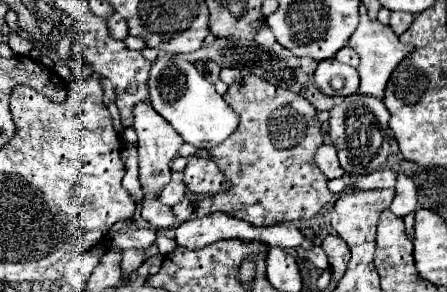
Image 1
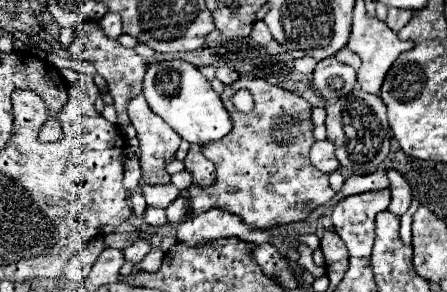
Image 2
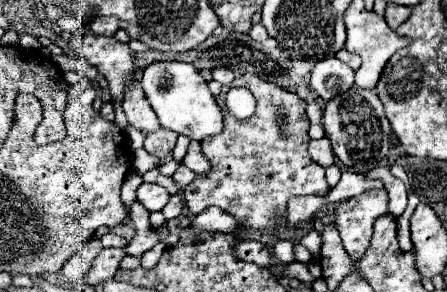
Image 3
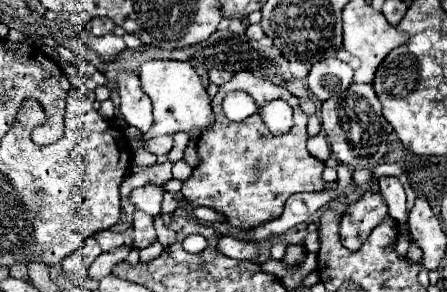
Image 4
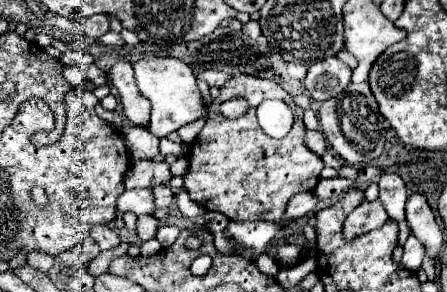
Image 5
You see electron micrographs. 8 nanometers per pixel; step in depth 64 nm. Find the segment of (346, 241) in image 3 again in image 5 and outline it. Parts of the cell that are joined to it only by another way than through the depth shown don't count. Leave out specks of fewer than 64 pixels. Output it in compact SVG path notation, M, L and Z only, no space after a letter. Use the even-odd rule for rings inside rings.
M380 200L376 202L362 202L358 208L348 214L344 222L344 236L346 238L356 238L358 234L366 234L370 230L376 230L388 222L388 214L384 212Z

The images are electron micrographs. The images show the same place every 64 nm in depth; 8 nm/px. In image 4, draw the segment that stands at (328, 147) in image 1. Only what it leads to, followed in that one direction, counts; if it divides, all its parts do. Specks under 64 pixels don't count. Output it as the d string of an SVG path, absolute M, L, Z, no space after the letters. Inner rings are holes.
M324 132L308 138L308 152L310 152L314 158L322 160L322 162L330 156L330 148L328 148L328 142L326 142Z

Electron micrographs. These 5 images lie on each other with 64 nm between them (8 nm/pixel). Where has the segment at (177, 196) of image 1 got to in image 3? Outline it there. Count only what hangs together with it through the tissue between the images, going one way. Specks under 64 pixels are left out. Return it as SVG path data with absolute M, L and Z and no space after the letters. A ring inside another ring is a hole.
M140 184L136 190L136 200L148 210L148 212L158 212L166 206L170 194L158 186L158 184Z

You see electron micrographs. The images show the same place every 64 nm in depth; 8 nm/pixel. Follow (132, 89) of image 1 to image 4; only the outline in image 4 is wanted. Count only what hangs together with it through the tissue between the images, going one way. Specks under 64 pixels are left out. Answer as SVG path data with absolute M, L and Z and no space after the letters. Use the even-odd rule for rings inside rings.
M80 32L78 38L86 46L90 46L94 52L98 52L102 56L102 60L112 60L118 52L122 52L126 48L124 40L116 34L106 34L106 36L96 38L96 36L88 36L88 32Z

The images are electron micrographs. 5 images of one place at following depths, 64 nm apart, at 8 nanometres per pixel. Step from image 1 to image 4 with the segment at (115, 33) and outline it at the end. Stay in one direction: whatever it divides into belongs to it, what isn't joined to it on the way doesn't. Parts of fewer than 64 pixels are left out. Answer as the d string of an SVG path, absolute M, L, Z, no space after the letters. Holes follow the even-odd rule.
M98 16L98 18L92 18L92 20L88 22L88 28L90 28L90 32L92 32L94 36L104 36L104 34L112 32L114 22L108 20L108 18L104 18L104 16Z

